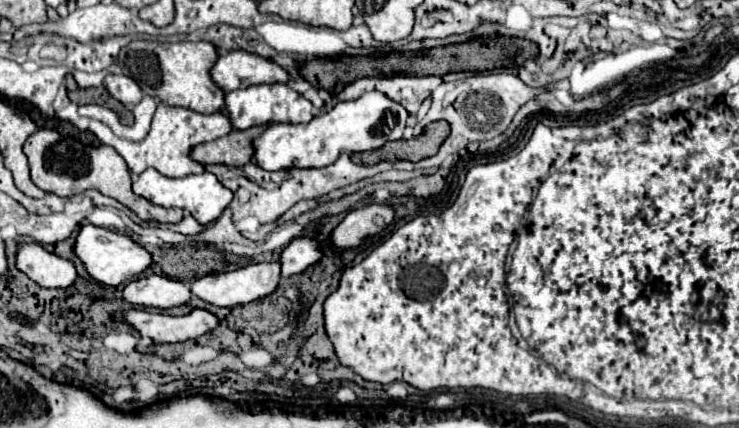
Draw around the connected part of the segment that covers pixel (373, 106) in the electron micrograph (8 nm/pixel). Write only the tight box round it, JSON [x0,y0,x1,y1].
[253,92,409,172]

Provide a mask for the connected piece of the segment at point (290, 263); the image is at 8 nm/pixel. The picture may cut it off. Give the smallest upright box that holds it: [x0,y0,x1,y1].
[281,238,321,278]

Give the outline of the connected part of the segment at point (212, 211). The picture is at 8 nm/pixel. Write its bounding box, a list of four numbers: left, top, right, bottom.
[133,168,233,226]

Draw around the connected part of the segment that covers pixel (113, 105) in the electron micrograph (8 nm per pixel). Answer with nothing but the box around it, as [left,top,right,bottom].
[67,76,133,122]

